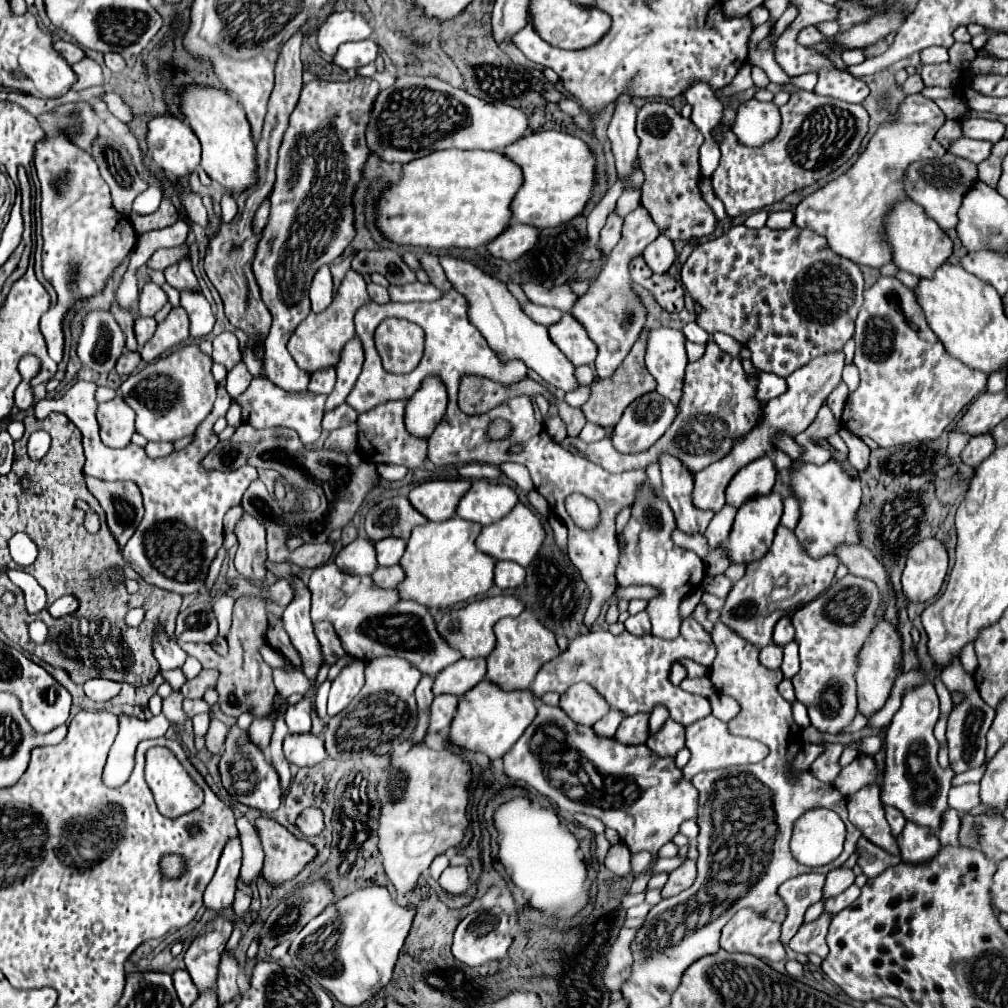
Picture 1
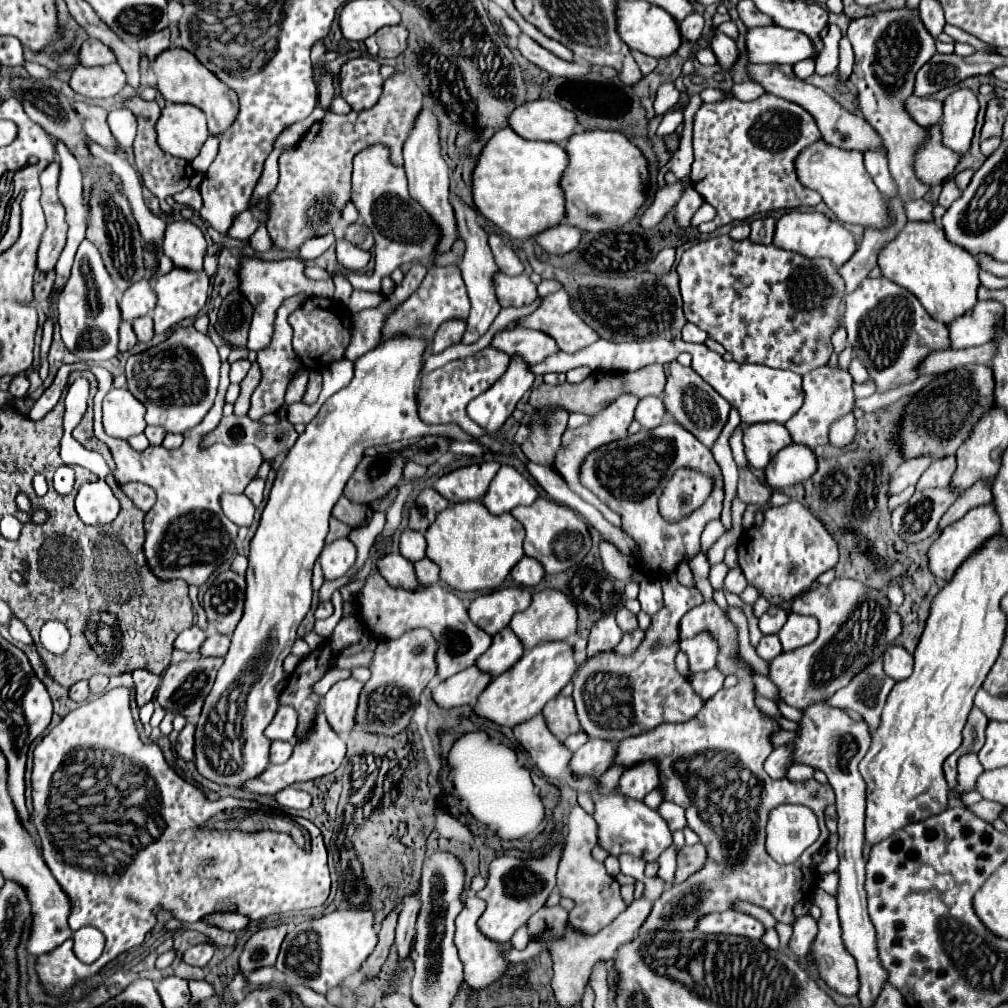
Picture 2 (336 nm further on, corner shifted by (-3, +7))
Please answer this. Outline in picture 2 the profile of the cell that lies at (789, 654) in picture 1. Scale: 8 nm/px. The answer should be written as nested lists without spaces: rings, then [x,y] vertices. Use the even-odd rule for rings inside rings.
[[[789,614],[787,624],[779,632],[779,640],[785,652],[807,646],[815,638],[817,638],[817,618],[801,614]]]

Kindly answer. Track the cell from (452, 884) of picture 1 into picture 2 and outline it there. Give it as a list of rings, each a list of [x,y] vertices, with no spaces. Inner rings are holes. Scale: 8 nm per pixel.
[[[469,894],[465,896],[465,906],[463,910],[459,912],[457,920],[455,920],[455,946],[457,946],[457,952],[459,952],[459,960],[463,964],[463,972],[465,972],[465,982],[471,984],[473,988],[483,988],[487,984],[491,984],[493,980],[497,980],[497,976],[501,976],[501,972],[505,972],[507,968],[507,960],[501,958],[501,950],[507,950],[511,948],[509,944],[497,944],[497,942],[491,942],[487,940],[485,936],[481,936],[481,932],[477,930],[475,922],[477,918],[481,916],[481,912],[485,910],[485,902],[479,900],[477,896]]]

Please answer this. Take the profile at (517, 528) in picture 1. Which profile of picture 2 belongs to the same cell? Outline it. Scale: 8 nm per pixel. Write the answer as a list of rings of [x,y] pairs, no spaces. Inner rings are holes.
[[[537,498],[531,506],[517,506],[511,510],[511,514],[523,524],[527,532],[523,542],[525,556],[539,560],[547,574],[557,574],[573,564],[579,564],[591,548],[591,536],[583,518],[575,510],[561,506],[549,498]]]

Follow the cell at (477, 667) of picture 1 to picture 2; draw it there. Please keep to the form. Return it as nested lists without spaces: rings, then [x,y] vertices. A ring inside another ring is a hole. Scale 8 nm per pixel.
[[[507,626],[507,628],[503,628],[503,632],[493,636],[491,646],[487,648],[487,652],[483,652],[479,656],[475,666],[481,672],[487,672],[491,676],[499,676],[501,672],[509,670],[521,658],[521,654],[523,654],[523,646],[521,646],[519,638]]]

